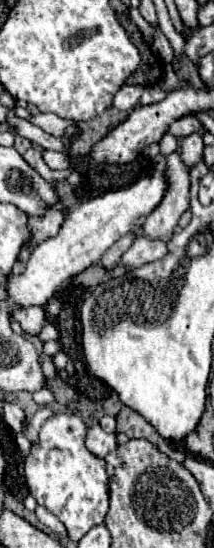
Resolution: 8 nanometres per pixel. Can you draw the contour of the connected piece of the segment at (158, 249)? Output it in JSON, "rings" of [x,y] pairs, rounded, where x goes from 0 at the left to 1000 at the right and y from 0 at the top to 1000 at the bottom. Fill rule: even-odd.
{"rings":[[[645,432],[626,440],[626,447],[570,465],[570,484],[598,487],[654,487],[673,480],[710,480],[710,476],[748,476],[785,465],[785,443],[776,440],[720,440],[701,432]]]}

